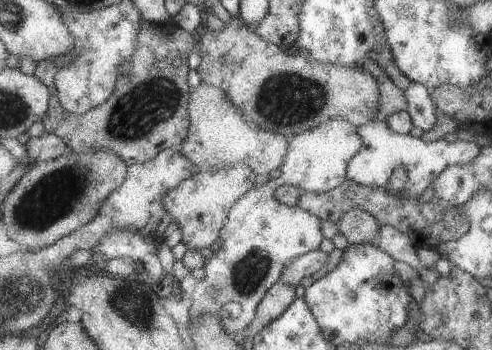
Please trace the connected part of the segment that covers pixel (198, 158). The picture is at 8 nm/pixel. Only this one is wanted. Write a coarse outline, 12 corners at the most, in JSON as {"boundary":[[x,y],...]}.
{"boundary":[[222,88],[192,92],[179,149],[200,172],[268,175],[290,138],[247,120]]}

